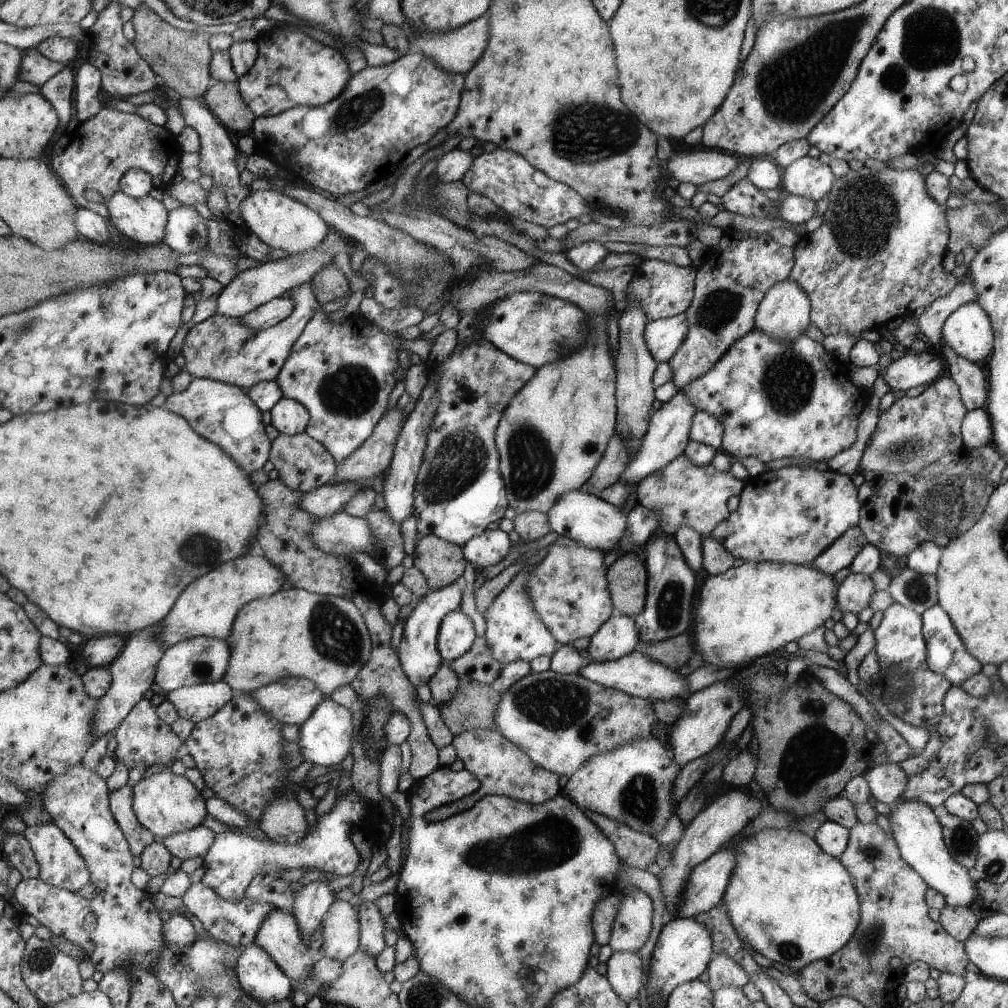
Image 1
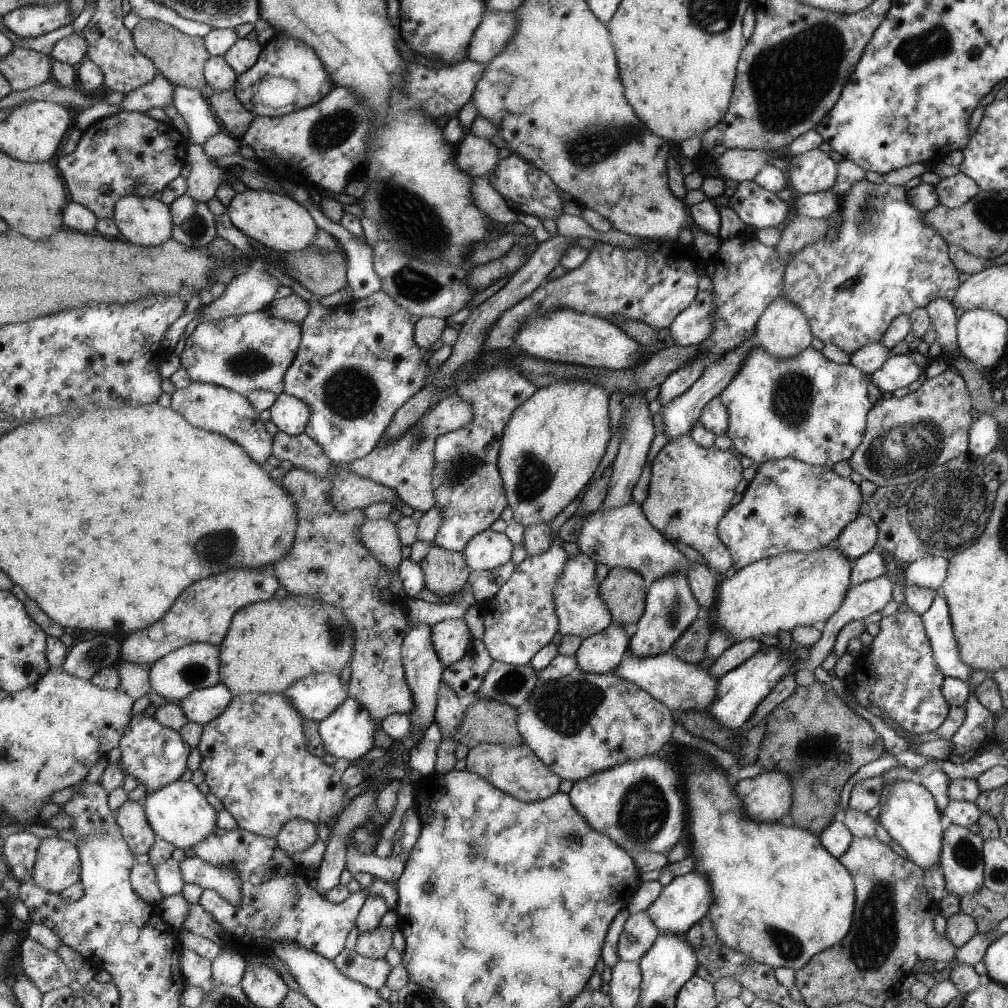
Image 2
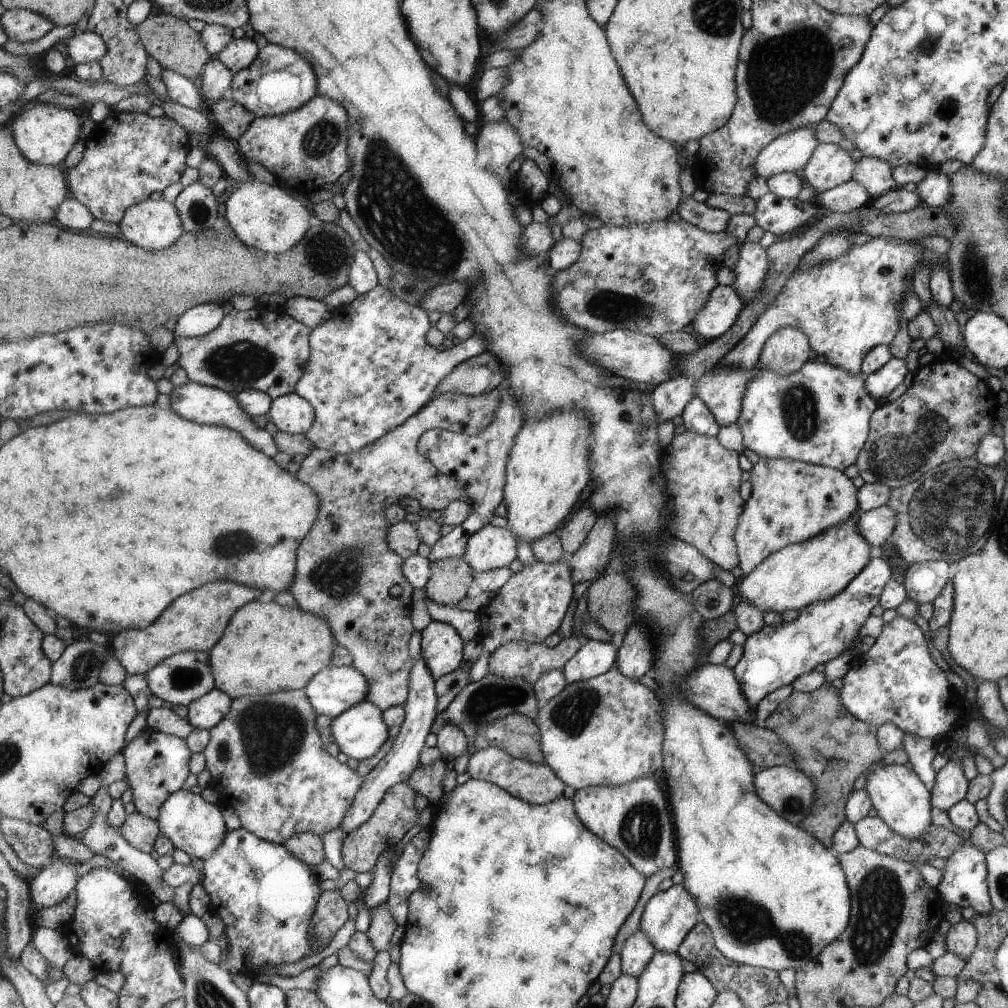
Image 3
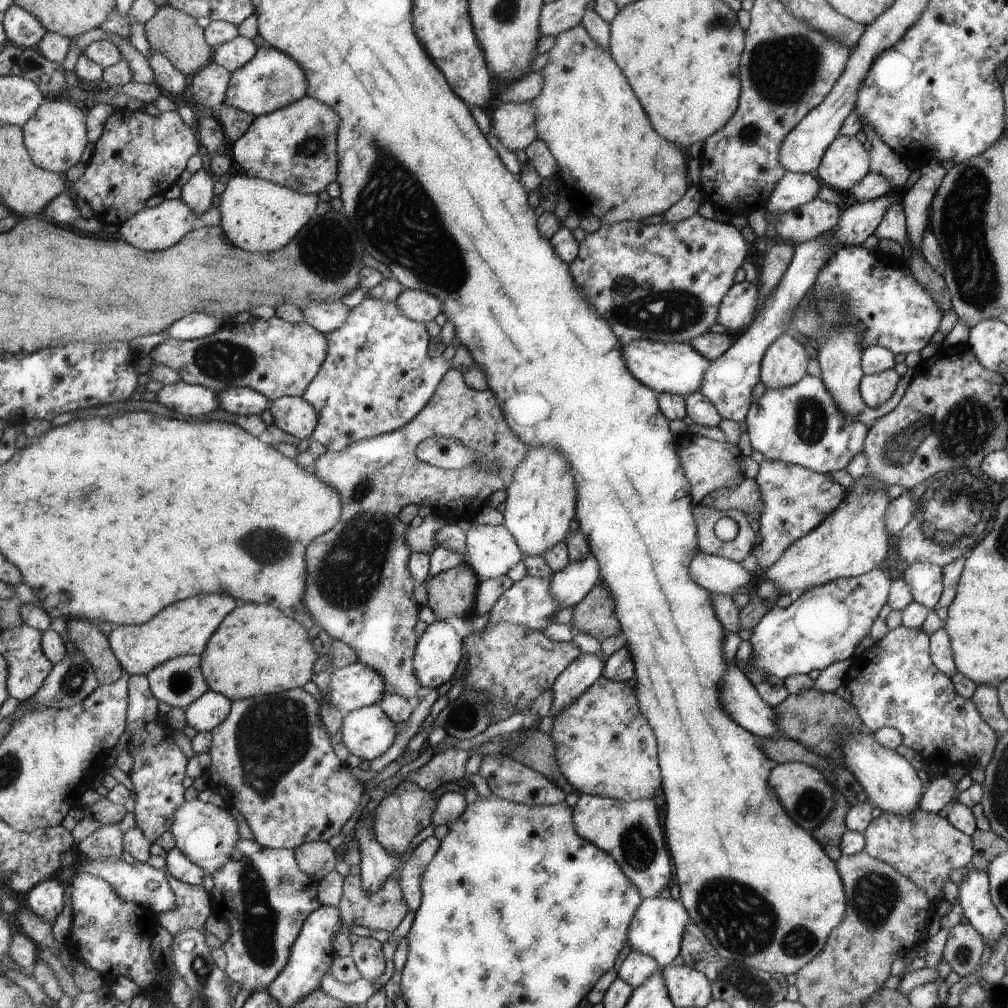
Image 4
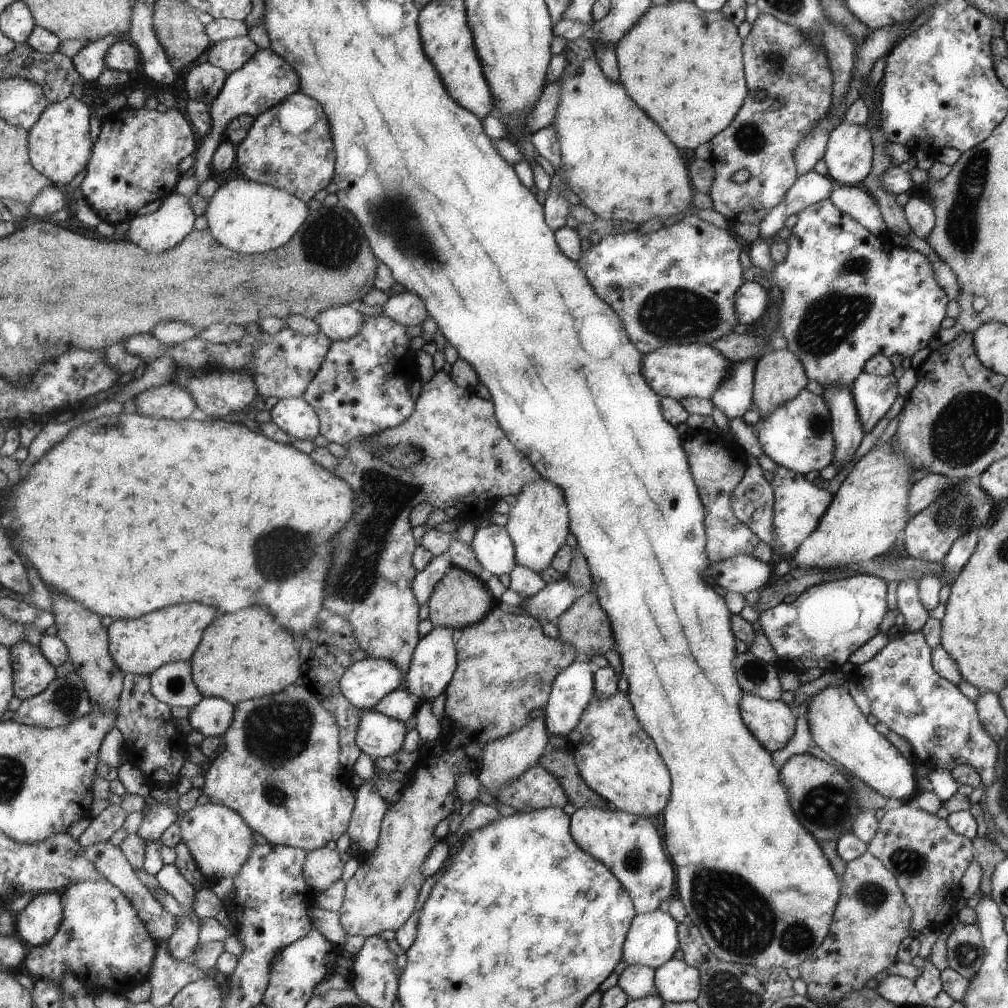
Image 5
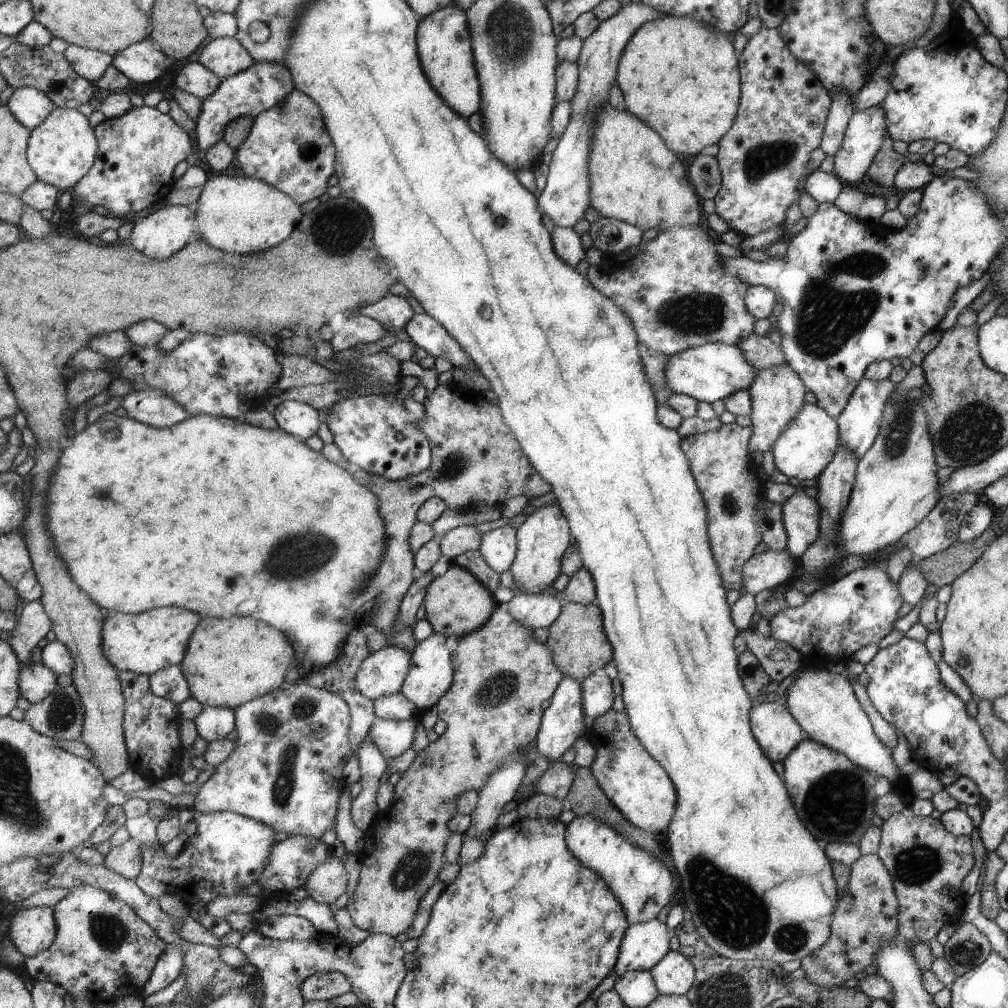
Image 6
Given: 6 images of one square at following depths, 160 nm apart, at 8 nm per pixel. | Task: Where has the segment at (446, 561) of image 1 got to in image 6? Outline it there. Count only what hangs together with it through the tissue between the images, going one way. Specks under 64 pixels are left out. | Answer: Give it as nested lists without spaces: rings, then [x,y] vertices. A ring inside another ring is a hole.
[[[454,563],[444,574],[434,578],[424,600],[425,618],[431,621],[437,633],[456,640],[484,626],[497,610],[498,602],[491,589],[469,569]]]

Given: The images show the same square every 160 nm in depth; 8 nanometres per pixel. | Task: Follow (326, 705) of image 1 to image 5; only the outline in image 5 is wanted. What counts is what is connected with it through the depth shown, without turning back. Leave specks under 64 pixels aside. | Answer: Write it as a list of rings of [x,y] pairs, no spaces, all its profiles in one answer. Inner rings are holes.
[[[365,710],[356,738],[362,752],[370,754],[374,760],[399,752],[407,738],[407,724],[386,714]]]

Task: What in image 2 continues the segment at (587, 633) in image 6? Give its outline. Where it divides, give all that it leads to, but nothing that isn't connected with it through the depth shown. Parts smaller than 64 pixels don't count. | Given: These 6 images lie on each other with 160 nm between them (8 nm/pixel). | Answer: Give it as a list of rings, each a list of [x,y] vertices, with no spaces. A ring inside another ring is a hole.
[[[629,568],[609,569],[599,584],[599,597],[609,608],[613,621],[624,626],[640,620],[647,593],[647,582]]]

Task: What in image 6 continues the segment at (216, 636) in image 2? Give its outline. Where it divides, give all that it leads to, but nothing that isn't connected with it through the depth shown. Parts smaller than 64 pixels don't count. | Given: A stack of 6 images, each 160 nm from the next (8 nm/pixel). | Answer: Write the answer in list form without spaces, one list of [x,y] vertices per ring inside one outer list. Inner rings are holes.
[[[159,607],[139,614],[110,613],[103,625],[103,650],[120,671],[151,676],[171,665],[181,665],[201,616],[183,608]]]

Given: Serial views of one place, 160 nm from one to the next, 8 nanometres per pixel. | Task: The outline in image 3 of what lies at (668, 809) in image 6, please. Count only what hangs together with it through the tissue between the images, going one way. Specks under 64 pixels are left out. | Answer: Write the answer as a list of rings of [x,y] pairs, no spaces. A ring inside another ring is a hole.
[[[611,667],[595,678],[567,686],[539,709],[536,723],[542,732],[545,762],[575,791],[601,785],[616,787],[629,781],[651,776],[663,766],[664,725],[655,692],[642,686],[637,679],[623,676]]]

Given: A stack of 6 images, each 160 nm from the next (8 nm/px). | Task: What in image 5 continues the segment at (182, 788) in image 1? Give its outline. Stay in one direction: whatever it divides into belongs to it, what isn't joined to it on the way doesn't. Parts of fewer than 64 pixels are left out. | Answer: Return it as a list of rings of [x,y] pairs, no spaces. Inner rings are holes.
[[[215,803],[195,805],[180,821],[183,841],[191,849],[199,870],[207,876],[211,884],[217,880],[233,879],[240,874],[244,864],[252,855],[255,844],[255,831],[245,817],[228,806]]]

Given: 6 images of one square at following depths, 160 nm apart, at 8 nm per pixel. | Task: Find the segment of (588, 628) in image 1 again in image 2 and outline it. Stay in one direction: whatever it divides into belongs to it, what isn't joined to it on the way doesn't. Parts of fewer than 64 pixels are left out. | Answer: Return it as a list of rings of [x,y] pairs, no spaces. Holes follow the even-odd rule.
[[[572,549],[567,566],[559,578],[559,582],[553,586],[553,602],[555,612],[559,618],[559,633],[564,636],[581,636],[584,640],[595,636],[597,632],[604,631],[611,623],[609,612],[603,600],[599,597],[599,583],[595,582],[597,562],[587,554]]]

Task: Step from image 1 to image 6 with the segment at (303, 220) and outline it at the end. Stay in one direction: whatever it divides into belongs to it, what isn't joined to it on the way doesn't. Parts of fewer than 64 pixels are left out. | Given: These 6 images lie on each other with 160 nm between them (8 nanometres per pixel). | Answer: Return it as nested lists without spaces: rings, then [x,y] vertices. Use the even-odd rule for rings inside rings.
[[[217,174],[203,186],[196,202],[196,226],[211,246],[223,252],[251,254],[281,244],[301,220],[301,208],[292,196],[263,179]]]

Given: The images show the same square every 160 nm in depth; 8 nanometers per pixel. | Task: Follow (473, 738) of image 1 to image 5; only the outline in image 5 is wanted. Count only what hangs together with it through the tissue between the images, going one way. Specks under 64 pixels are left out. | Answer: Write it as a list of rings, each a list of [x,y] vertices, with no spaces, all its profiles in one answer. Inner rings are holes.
[[[541,766],[533,767],[526,771],[521,777],[517,777],[507,787],[500,789],[495,795],[497,802],[512,806],[517,811],[527,811],[533,809],[544,809],[545,807],[561,807],[567,806],[570,802],[568,792],[564,786],[553,776],[546,768]]]

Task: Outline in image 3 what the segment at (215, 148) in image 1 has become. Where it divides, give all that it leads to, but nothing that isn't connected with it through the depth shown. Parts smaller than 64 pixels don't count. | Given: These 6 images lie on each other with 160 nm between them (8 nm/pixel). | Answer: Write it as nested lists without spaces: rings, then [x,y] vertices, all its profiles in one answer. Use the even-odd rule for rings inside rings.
[[[163,69],[161,78],[167,85],[170,97],[179,104],[192,109],[197,109],[201,105],[208,105],[202,96],[197,81],[171,69]]]

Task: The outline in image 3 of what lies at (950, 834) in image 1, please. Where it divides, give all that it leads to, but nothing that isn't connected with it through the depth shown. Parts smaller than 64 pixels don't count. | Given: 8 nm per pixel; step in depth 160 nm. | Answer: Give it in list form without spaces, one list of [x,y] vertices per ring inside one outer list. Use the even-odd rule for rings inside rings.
[[[967,843],[960,847],[949,859],[945,860],[942,876],[937,890],[944,896],[945,902],[958,907],[971,907],[975,912],[985,915],[992,910],[988,895],[987,864],[984,853]]]

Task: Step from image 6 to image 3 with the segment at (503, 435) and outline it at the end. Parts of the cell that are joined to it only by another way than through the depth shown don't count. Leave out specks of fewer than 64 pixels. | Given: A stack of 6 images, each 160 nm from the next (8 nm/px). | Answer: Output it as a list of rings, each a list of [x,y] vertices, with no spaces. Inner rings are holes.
[[[500,388],[477,396],[441,393],[407,422],[355,452],[339,454],[316,447],[304,458],[296,473],[305,484],[314,488],[320,496],[321,504],[320,516],[299,548],[296,580],[289,592],[305,612],[329,621],[336,640],[351,653],[353,666],[364,672],[369,679],[370,691],[366,700],[381,710],[406,704],[410,695],[412,670],[416,664],[410,651],[410,640],[416,631],[411,620],[414,586],[404,573],[406,559],[395,553],[388,543],[388,531],[393,524],[389,524],[386,511],[403,498],[415,499],[421,504],[421,509],[427,510],[445,510],[453,500],[463,500],[464,486],[455,477],[442,473],[420,451],[420,439],[427,431],[435,428],[446,428],[469,436],[478,435],[496,419],[496,410],[500,404]],[[399,585],[403,592],[393,598],[391,588]]]

